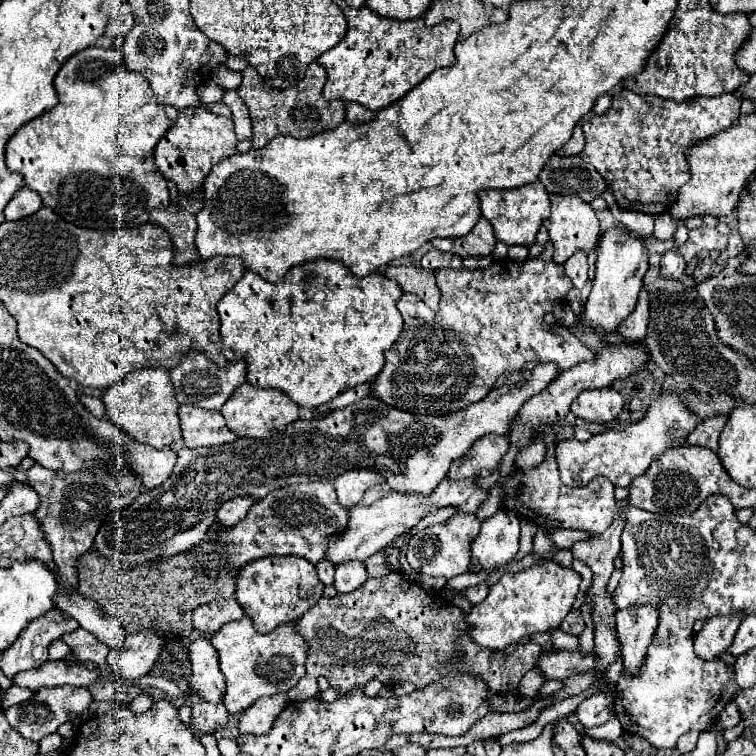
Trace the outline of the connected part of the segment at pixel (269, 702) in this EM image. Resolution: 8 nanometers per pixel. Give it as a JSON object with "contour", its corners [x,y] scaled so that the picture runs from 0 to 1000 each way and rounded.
{"contour":[[[368,917],[360,922],[344,922],[331,938],[317,948],[317,970],[354,970],[360,954],[381,933],[381,917]]]}

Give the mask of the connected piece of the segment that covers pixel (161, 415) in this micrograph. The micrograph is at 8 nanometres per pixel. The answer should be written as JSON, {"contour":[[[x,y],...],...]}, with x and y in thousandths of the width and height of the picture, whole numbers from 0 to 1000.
{"contour":[[[185,488],[156,504],[138,522],[138,538],[148,557],[167,570],[175,581],[185,586],[196,586],[201,591],[222,591],[235,586],[238,578],[238,557],[233,552],[235,530],[230,525],[228,504],[222,488]]]}

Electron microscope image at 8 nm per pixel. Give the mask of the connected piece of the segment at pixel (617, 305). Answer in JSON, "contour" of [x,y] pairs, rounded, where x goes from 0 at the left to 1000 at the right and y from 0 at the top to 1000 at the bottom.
{"contour":[[[804,300],[791,319],[788,361],[783,385],[772,409],[772,430],[786,435],[794,430],[802,440],[815,440],[815,430],[836,414],[849,382],[849,366],[857,358],[857,329],[852,319],[825,300]]]}

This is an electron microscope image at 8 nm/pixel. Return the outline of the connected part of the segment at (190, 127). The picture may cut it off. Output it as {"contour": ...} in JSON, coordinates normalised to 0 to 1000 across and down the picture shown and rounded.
{"contour":[[[243,142],[235,147],[235,155],[222,176],[209,187],[204,197],[204,213],[212,229],[233,242],[235,255],[251,255],[267,247],[267,239],[280,218],[302,210],[312,200],[312,189],[315,184],[310,179],[310,165],[302,155],[283,152],[270,142]]]}

